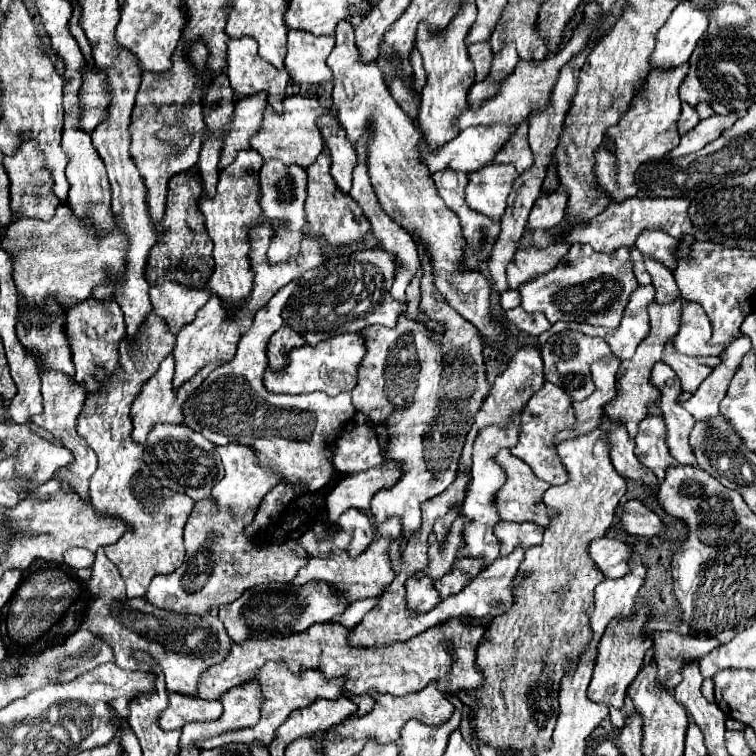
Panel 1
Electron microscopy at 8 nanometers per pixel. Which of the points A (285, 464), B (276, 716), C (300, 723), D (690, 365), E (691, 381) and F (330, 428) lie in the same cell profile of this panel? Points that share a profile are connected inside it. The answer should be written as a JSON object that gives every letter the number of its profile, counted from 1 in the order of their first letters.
{"A":1,"B":2,"C":3,"D":4,"E":4,"F":1}

